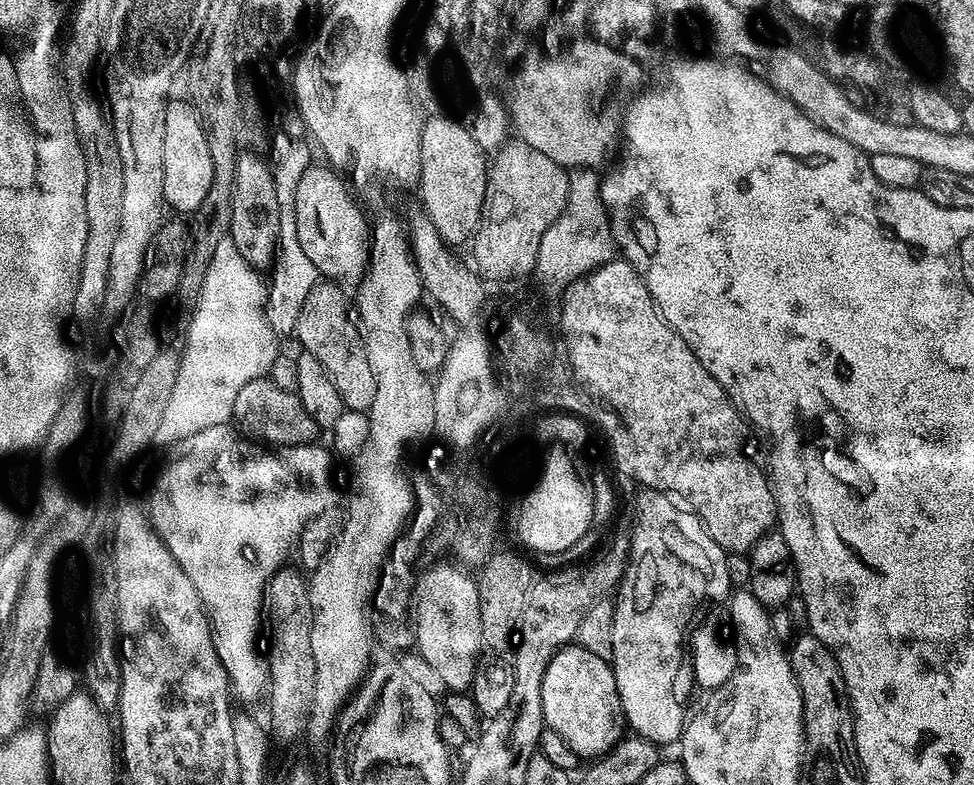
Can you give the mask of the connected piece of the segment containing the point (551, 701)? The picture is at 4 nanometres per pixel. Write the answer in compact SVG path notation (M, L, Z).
M576 642L561 648L558 654L554 654L554 658L550 658L550 666L546 666L546 678L542 678L542 714L551 735L562 738L562 742L580 758L599 758L609 753L626 732L624 711L618 698L618 686L611 663Z

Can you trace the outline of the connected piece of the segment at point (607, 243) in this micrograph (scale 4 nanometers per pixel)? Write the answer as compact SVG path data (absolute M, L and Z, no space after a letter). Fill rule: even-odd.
M574 168L568 176L569 196L565 209L543 234L534 271L535 278L544 284L553 284L557 290L565 289L574 281L584 279L595 268L609 264L618 252L616 241L612 239L608 210L600 197L601 177L597 169Z

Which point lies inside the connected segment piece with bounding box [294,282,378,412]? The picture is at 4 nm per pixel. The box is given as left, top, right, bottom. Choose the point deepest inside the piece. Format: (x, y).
(325, 328)

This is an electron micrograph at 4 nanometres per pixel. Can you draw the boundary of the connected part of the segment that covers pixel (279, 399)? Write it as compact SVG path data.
M269 377L252 379L238 390L235 398L233 419L243 432L275 447L296 447L315 443L321 435L319 424L306 414L299 393L284 391L276 386Z

